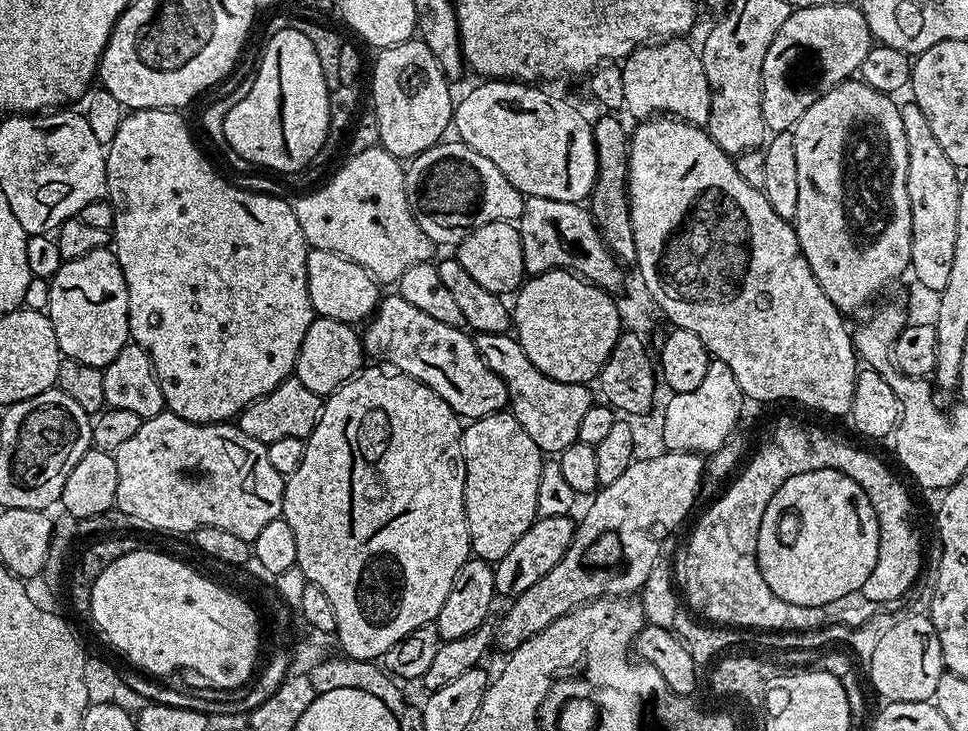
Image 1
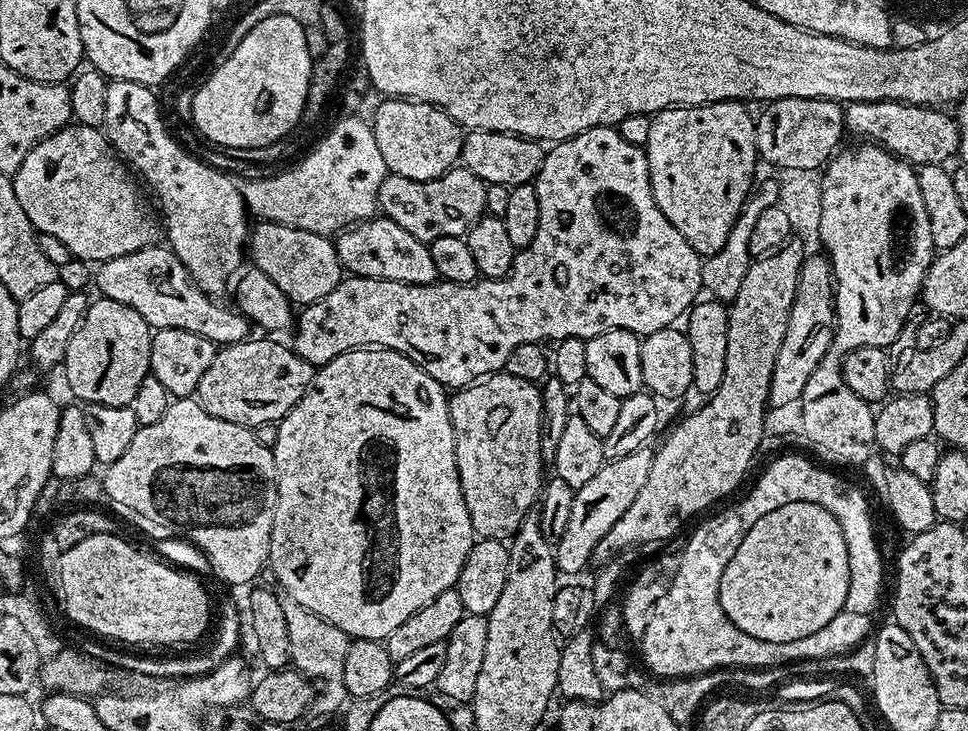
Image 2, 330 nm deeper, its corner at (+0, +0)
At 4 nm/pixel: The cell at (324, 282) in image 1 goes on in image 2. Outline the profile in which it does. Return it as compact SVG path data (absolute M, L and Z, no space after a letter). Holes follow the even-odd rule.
M260 222L250 232L250 260L282 294L286 294L293 305L303 306L313 304L334 286L338 286L342 279L340 259L336 253L335 243L322 234L314 234L310 230L298 230L294 226L282 226Z

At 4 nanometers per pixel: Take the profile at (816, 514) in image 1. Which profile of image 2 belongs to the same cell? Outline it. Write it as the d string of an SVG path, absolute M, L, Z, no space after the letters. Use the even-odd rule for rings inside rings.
M790 502L786 506L778 506L778 510L770 510L770 514L766 514L766 518L758 518L758 522L754 522L754 526L750 526L750 534L746 534L746 538L742 538L742 546L738 546L738 550L734 550L734 558L730 558L730 562L722 574L720 605L726 618L730 618L730 622L734 626L738 626L738 630L759 640L764 640L771 646L782 642L794 642L798 638L806 638L806 634L814 634L814 630L822 630L822 626L826 626L826 622L830 622L830 618L834 618L834 614L844 611L846 590L850 590L850 562L846 554L846 538L842 538L842 526L838 526L838 518L834 518L834 514L830 514L830 510L822 510L822 506L814 506L814 502Z

